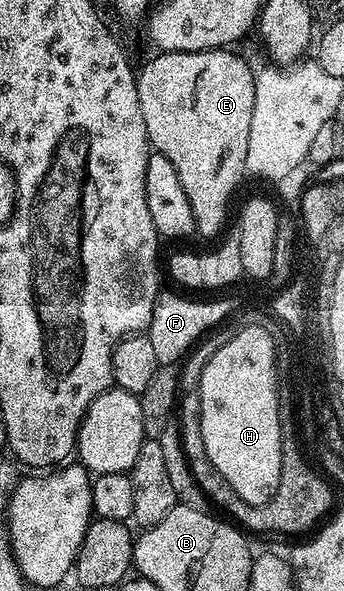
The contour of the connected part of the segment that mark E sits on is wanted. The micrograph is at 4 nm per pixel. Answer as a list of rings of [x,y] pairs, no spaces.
[[[214,48],[208,52],[159,52],[143,69],[138,69],[135,85],[141,102],[141,118],[145,118],[147,137],[150,138],[154,151],[165,154],[165,158],[173,162],[173,170],[177,170],[177,178],[181,178],[185,198],[189,198],[189,206],[193,206],[195,230],[200,237],[215,236],[222,230],[223,223],[227,220],[227,207],[231,204],[231,195],[234,194],[239,179],[245,176],[246,146],[249,143],[249,126],[253,117],[255,77],[256,73],[235,53],[235,50],[221,48]]]

